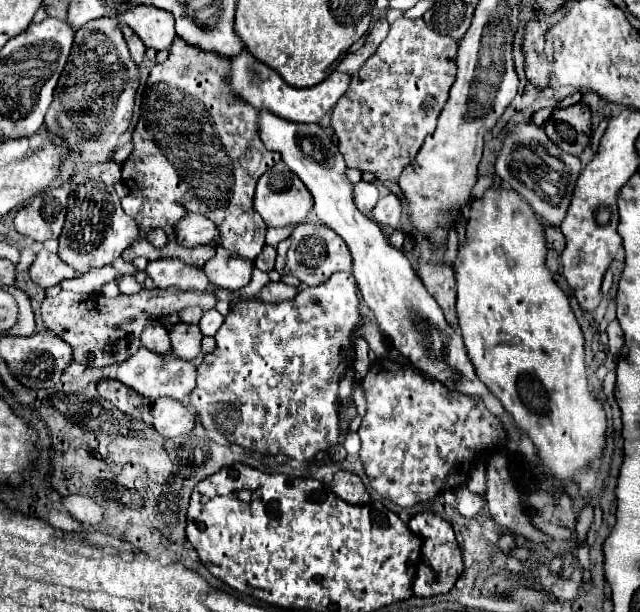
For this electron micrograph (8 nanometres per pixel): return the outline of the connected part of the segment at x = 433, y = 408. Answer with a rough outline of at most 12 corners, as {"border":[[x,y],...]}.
{"border":[[393,360],[361,380],[361,462],[403,508],[505,442],[479,396]]}

